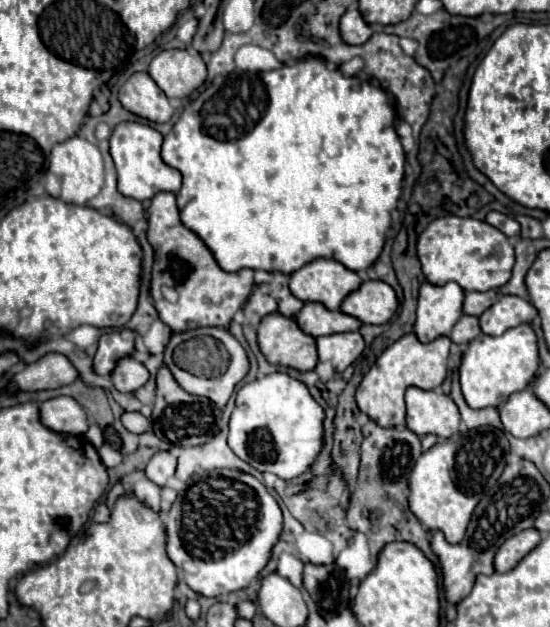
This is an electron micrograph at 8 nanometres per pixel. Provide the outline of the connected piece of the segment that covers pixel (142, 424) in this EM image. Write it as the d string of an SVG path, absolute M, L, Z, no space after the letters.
M125 412L123 414L123 424L133 434L143 434L143 432L149 430L149 420L145 416L141 416L139 412Z

